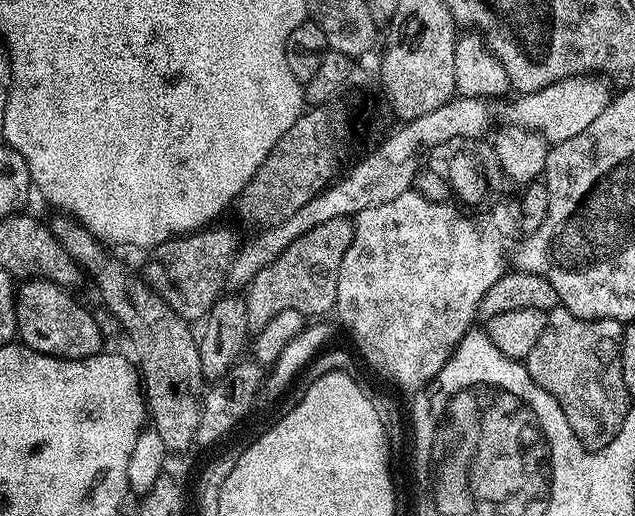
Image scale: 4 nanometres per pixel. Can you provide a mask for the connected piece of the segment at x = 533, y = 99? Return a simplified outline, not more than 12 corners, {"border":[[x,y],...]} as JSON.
{"border":[[570,76],[516,95],[506,123],[554,146],[611,103],[608,81]]}

